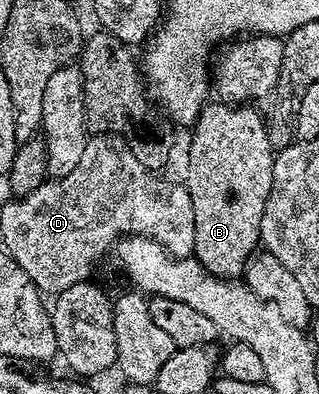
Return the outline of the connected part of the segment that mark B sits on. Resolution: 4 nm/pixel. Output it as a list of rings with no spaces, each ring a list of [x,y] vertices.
[[[211,102],[204,105],[191,128],[183,185],[193,203],[193,256],[207,272],[220,278],[239,278],[246,273],[261,244],[261,217],[273,184],[275,149],[269,142],[264,117],[261,118],[253,109],[251,106]]]

